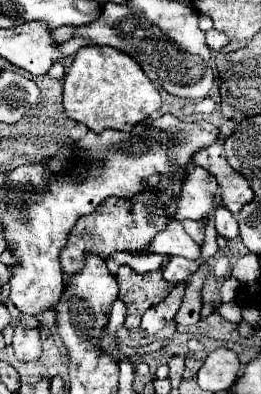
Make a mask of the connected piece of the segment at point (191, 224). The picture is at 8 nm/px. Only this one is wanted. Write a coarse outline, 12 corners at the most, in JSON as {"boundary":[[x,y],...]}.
{"boundary":[[205,219],[183,221],[185,231],[201,247]]}

